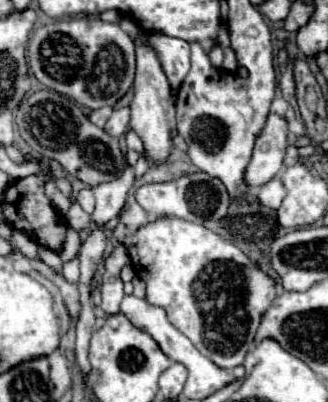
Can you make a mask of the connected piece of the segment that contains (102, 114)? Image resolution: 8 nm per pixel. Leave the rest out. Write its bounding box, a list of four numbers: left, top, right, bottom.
[88,107,112,127]

